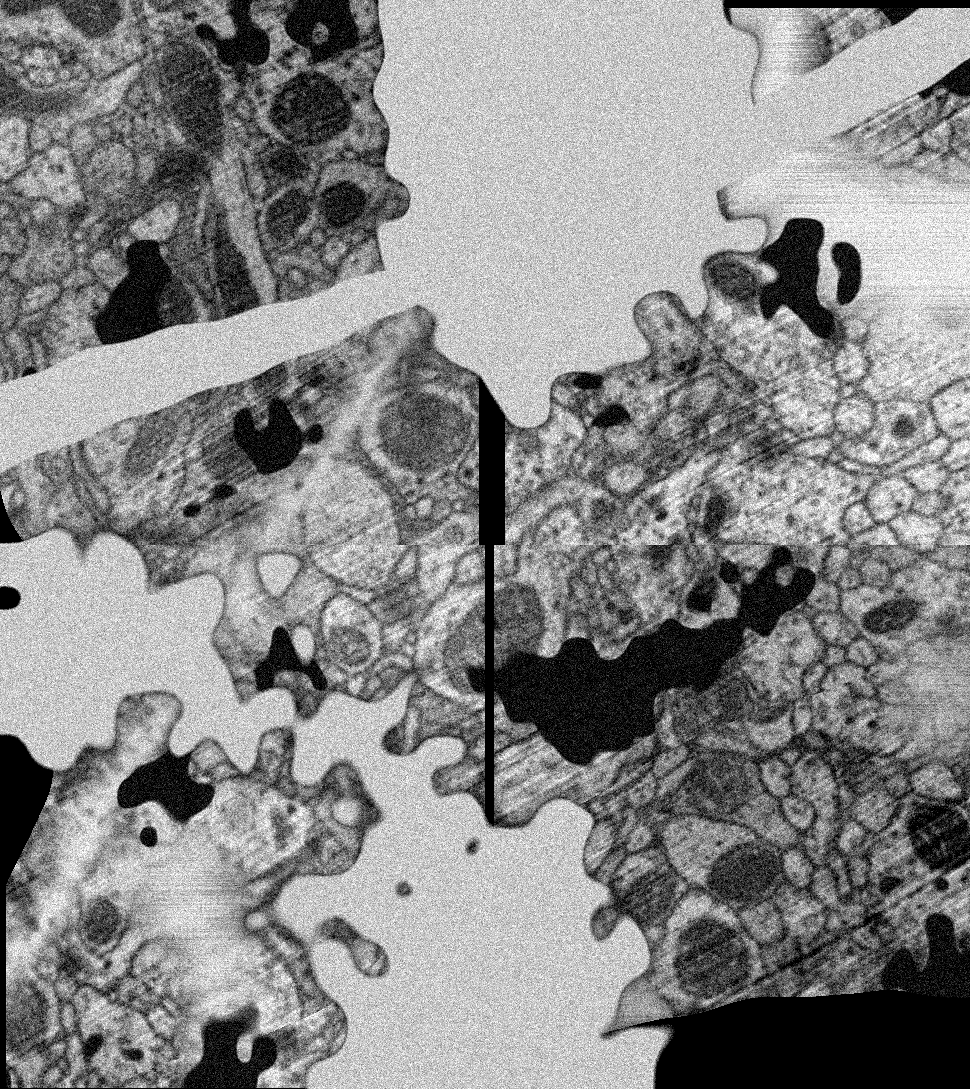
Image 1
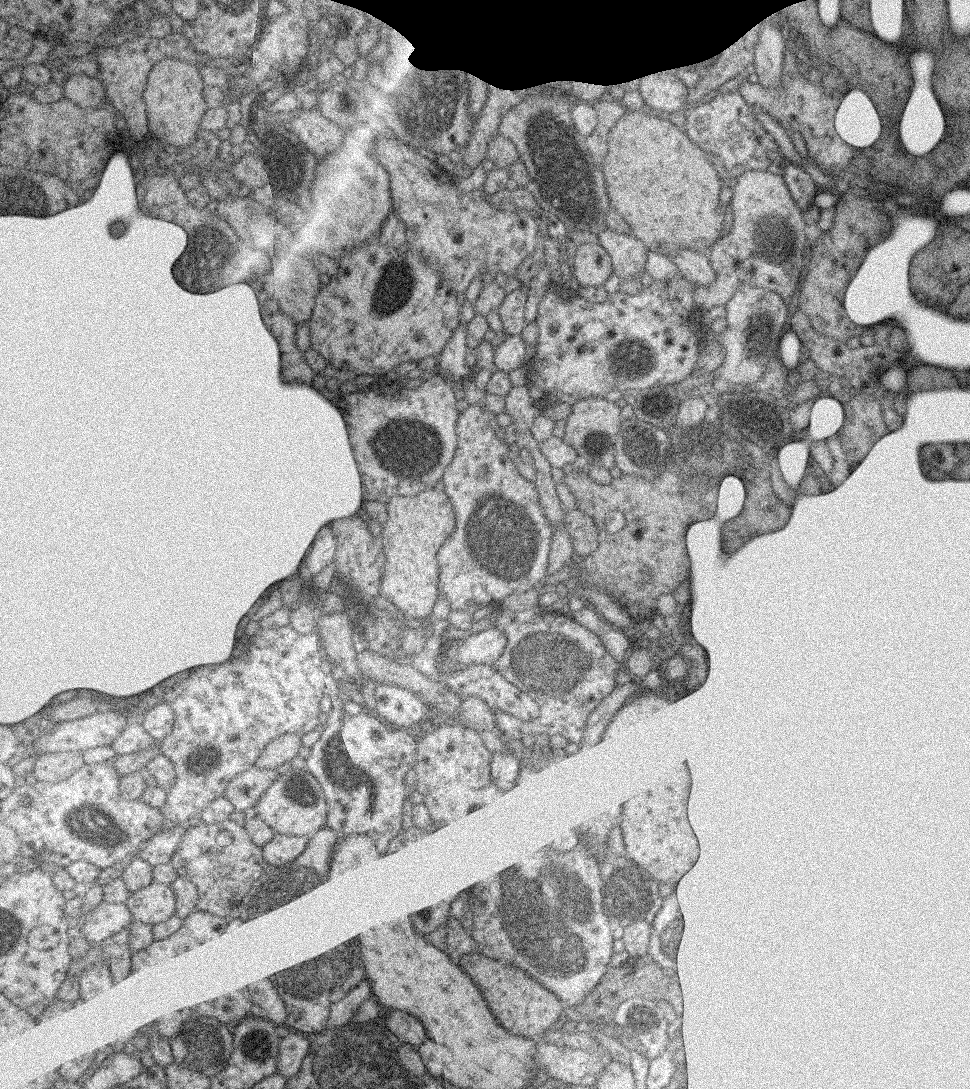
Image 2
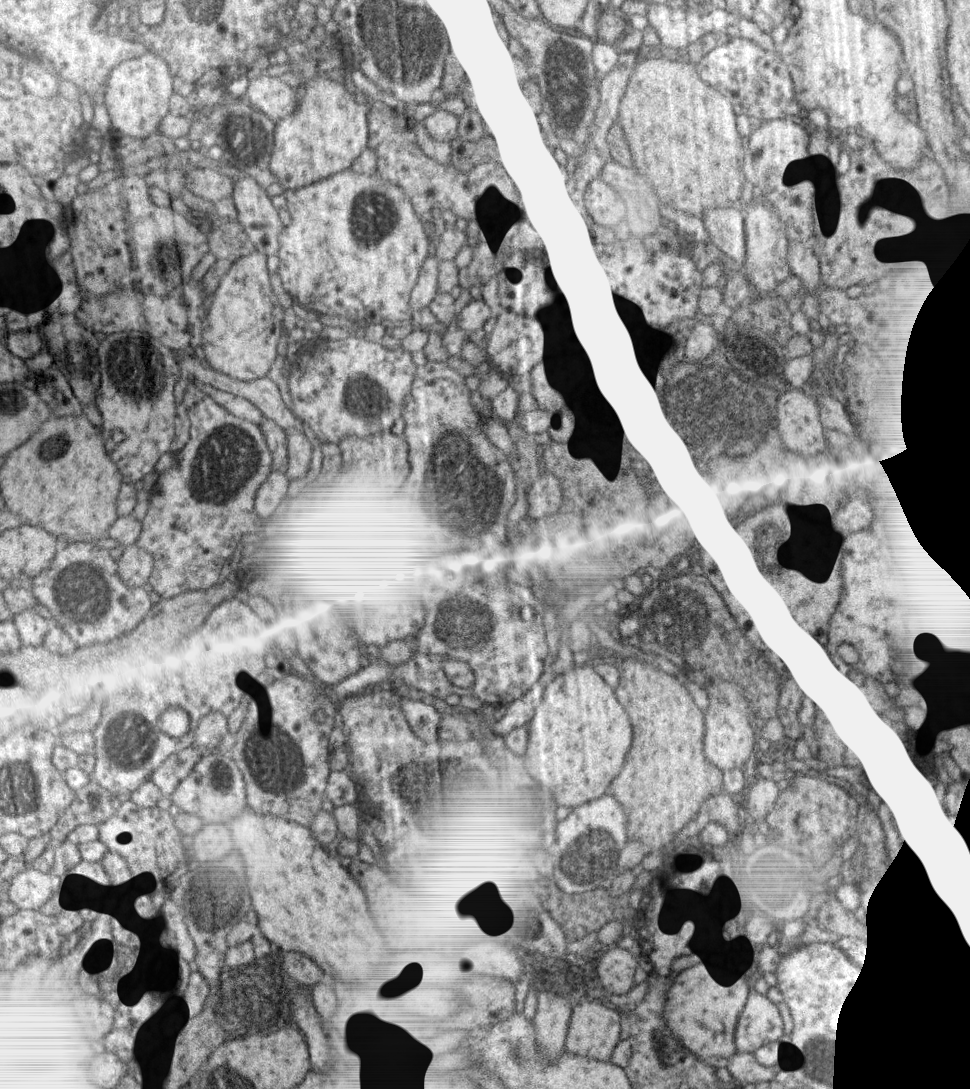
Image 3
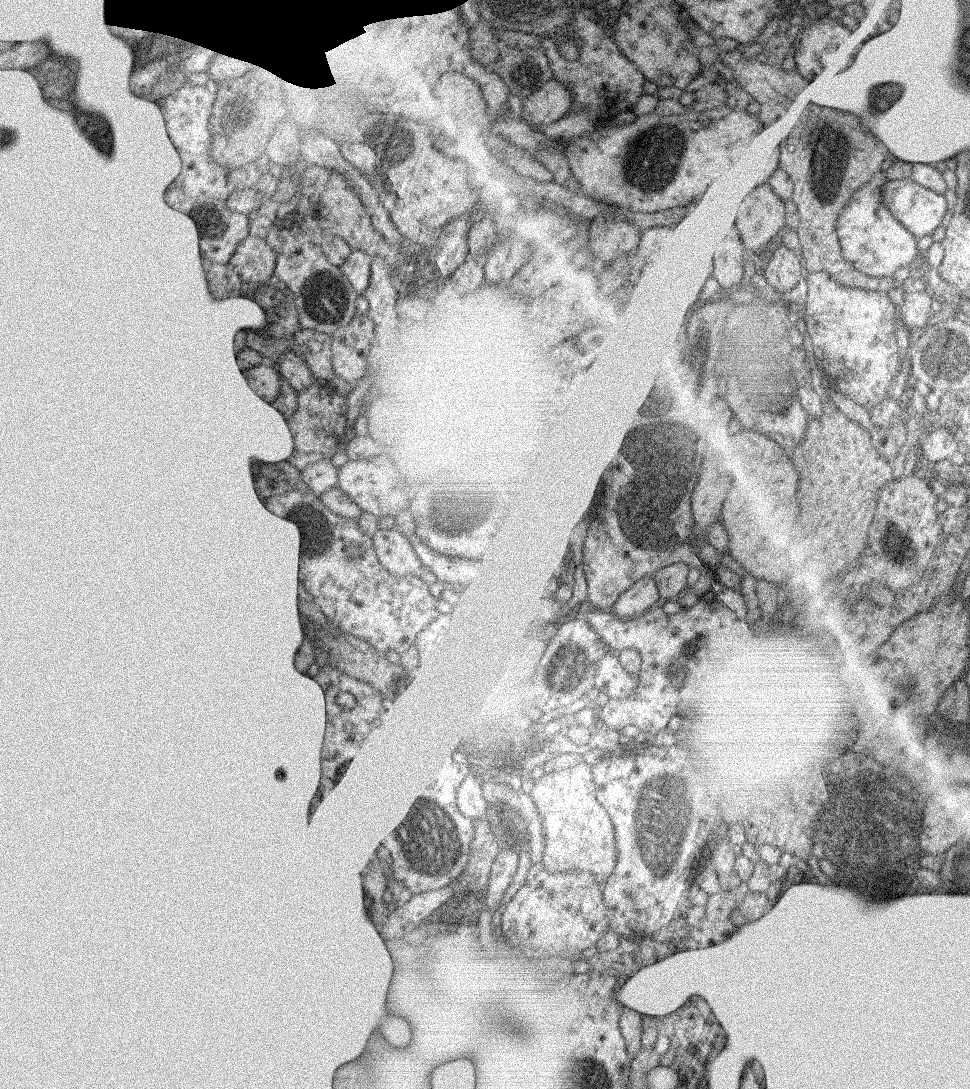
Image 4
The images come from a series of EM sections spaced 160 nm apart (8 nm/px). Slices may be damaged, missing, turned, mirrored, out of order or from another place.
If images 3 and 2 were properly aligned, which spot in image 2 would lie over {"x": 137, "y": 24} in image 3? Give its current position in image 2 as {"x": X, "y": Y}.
{"x": 171, "y": 20}

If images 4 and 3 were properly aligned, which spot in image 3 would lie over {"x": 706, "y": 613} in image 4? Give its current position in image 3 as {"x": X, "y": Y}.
{"x": 491, "y": 683}

